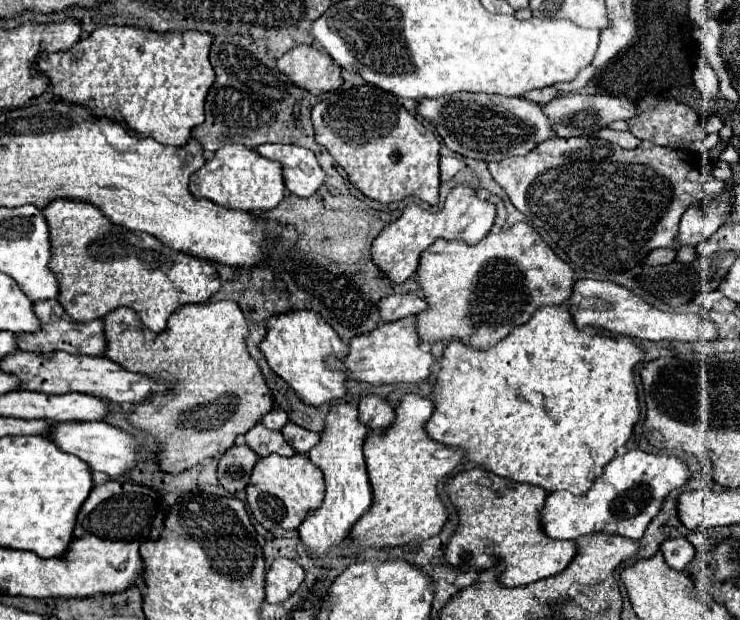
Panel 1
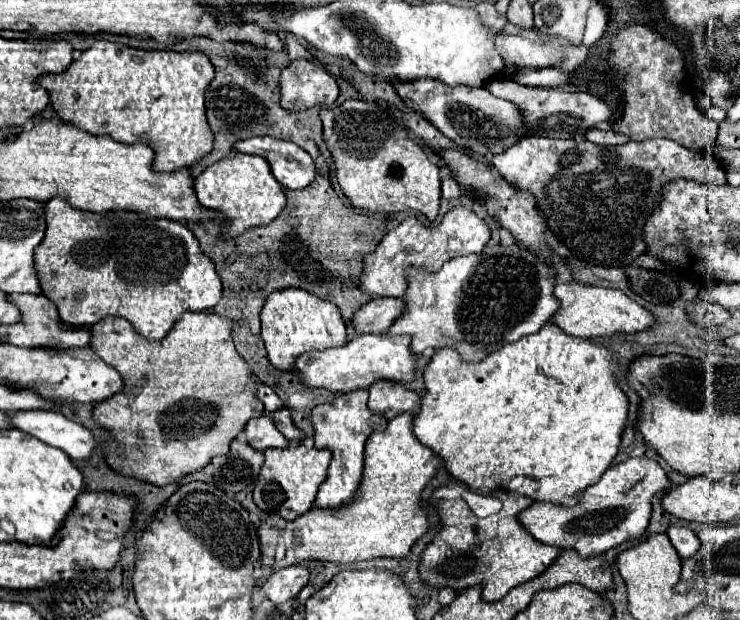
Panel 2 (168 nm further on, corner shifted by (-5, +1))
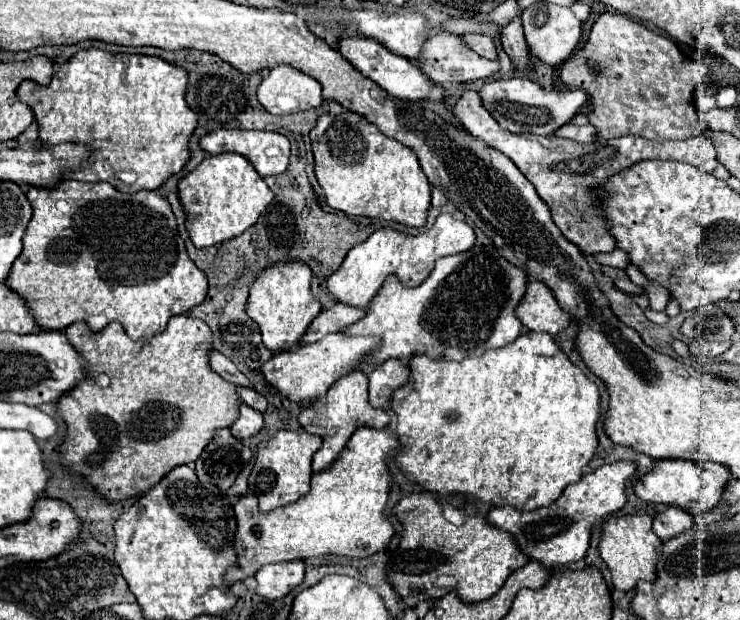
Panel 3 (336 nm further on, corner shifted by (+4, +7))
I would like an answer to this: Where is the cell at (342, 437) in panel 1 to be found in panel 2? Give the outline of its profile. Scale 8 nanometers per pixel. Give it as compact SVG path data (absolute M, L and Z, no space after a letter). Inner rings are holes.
M352 390L346 394L338 394L332 402L320 404L312 410L312 424L314 424L314 444L316 448L326 448L332 452L332 462L328 466L328 478L320 486L314 508L340 508L354 500L364 472L362 452L368 434L374 430L386 428L386 418L382 414L374 414L366 406L368 390Z

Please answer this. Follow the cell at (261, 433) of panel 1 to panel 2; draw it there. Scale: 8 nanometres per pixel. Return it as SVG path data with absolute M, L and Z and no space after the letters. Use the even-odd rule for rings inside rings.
M264 414L260 418L252 418L244 428L244 436L246 436L246 442L260 452L264 452L268 448L288 448L288 444L290 444L284 438L284 434L274 426L274 422L268 414Z

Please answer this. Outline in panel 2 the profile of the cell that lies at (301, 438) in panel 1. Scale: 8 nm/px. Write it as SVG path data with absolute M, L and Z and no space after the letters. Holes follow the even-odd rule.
M282 408L282 410L274 412L274 414L272 414L272 418L274 418L276 428L278 428L278 430L288 438L288 440L300 442L300 440L304 438L302 430L298 430L298 428L294 426L294 422L292 422L292 418L290 418L290 410L288 410L288 408Z

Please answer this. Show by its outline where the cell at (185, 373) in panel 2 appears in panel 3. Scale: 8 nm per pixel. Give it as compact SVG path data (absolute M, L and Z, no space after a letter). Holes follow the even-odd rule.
M173 316L169 318L167 322L167 328L159 334L155 334L151 340L149 340L149 346L147 342L133 342L121 324L117 322L111 322L109 326L105 326L101 332L91 332L89 328L85 328L83 322L75 322L71 324L67 330L67 340L71 346L75 346L75 350L79 352L79 356L87 362L87 376L79 386L71 388L69 392L65 392L65 396L61 396L57 400L57 412L59 416L65 420L67 424L67 436L65 436L65 442L59 446L59 458L61 458L61 464L69 470L69 472L75 472L75 474L81 474L85 476L85 482L87 486L91 486L95 490L97 496L101 496L103 502L119 502L119 500L125 500L125 498L133 498L133 496L139 496L139 494L145 494L147 490L151 490L173 466L179 466L179 464L191 464L199 458L199 454L203 452L203 448L209 444L209 440L213 438L215 430L217 428L229 428L235 420L237 420L237 406L239 406L239 398L237 398L237 392L235 392L235 384L223 380L217 372L213 372L209 368L209 352L211 352L211 330L205 326L205 322L201 322L199 318L189 318L189 316Z

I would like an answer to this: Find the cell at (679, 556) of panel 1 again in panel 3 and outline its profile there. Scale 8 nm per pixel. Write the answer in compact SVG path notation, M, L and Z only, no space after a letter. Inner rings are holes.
M667 506L665 510L657 512L653 518L653 530L661 540L669 540L693 526L693 514L689 510Z

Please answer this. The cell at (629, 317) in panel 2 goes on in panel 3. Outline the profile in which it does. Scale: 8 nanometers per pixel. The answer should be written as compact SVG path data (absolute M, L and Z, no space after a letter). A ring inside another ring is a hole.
M539 280L527 282L527 292L517 306L517 318L533 332L557 334L571 324L571 316L559 308L551 290Z

